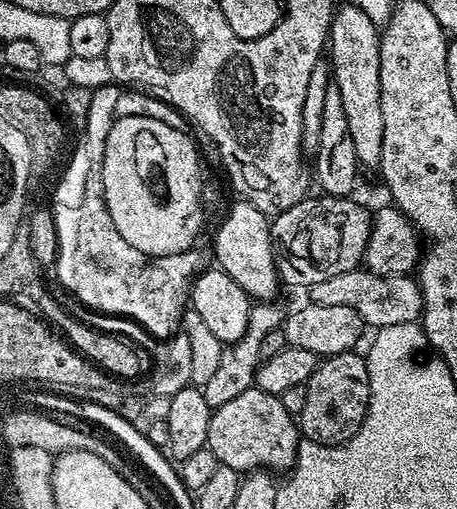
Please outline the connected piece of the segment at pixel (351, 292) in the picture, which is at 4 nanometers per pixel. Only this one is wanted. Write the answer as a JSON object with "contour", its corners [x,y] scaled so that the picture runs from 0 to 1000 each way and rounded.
{"contour":[[[781,530],[687,554],[672,574],[672,587],[696,601],[766,601],[766,609],[783,609],[799,639],[814,648],[912,635],[928,611],[923,570],[899,540],[838,542],[803,530]]]}

